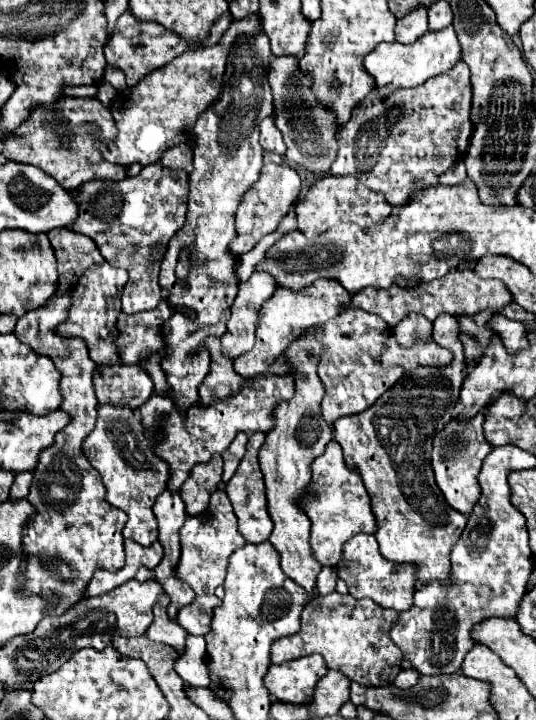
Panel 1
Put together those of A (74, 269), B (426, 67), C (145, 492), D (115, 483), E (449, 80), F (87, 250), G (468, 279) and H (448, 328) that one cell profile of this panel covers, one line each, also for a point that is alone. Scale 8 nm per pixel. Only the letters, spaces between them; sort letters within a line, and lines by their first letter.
A F
B
C D
E
G
H

